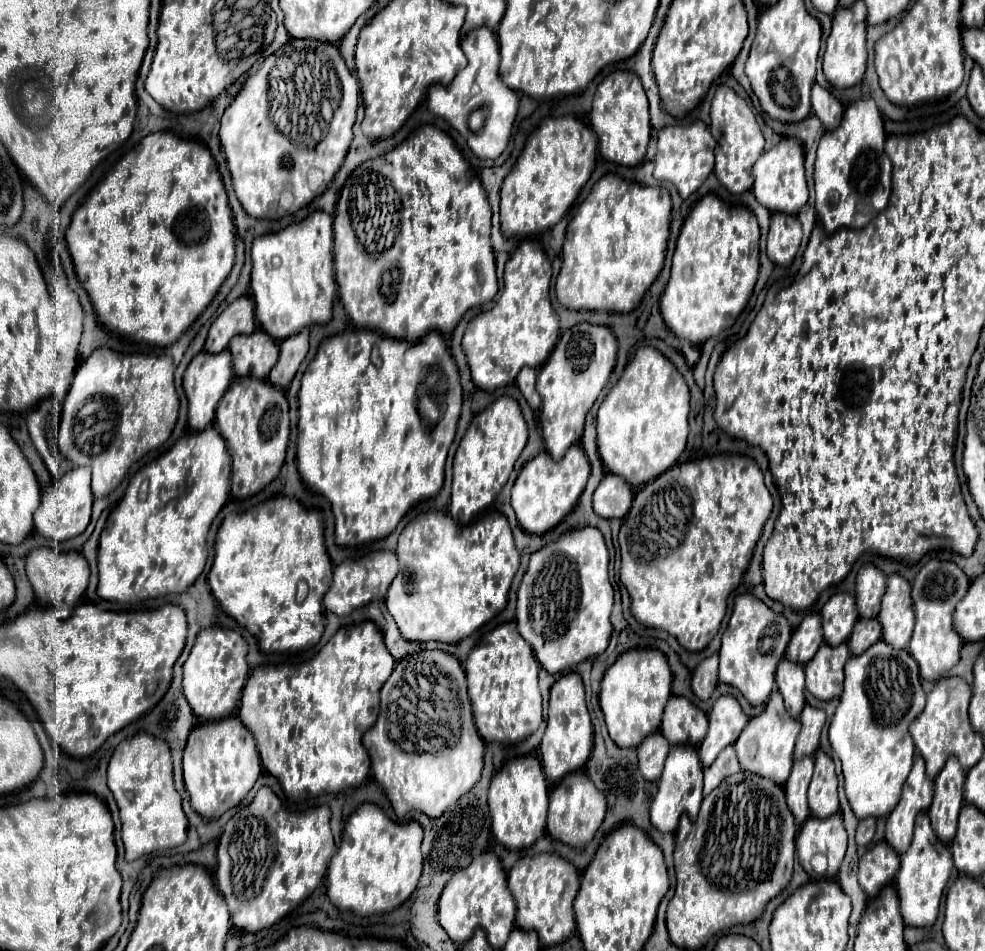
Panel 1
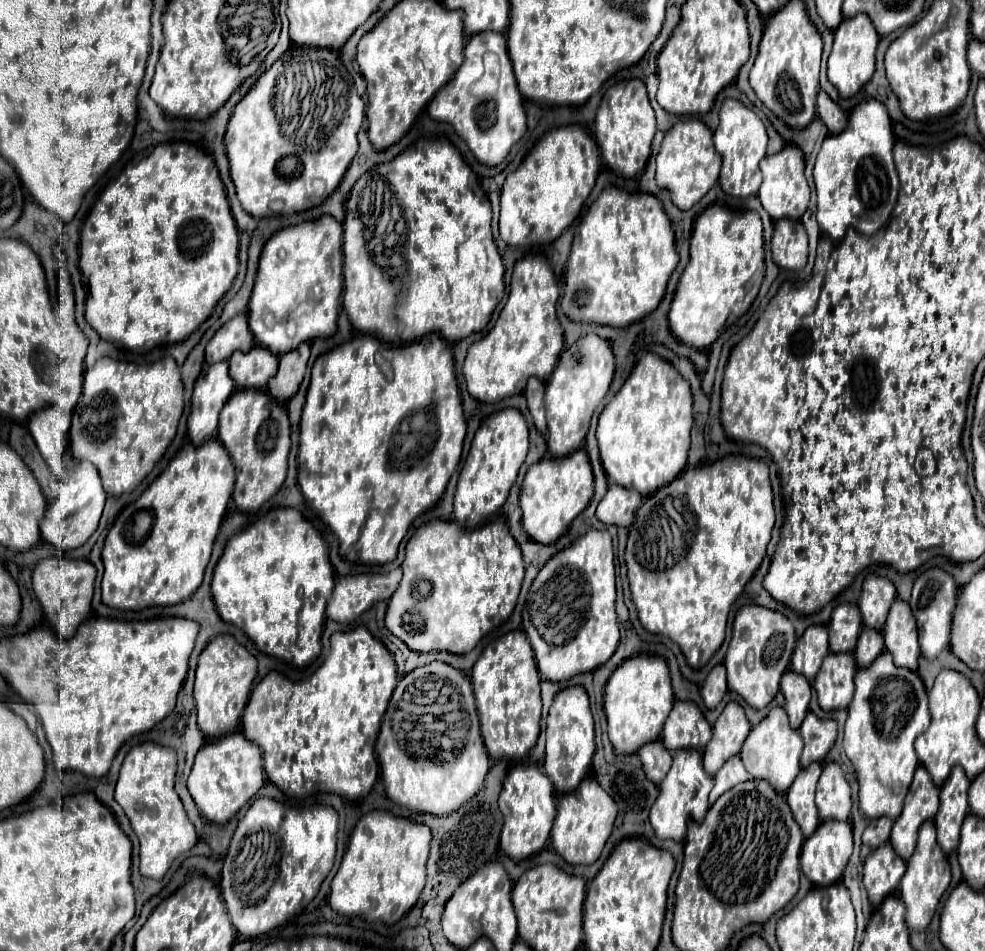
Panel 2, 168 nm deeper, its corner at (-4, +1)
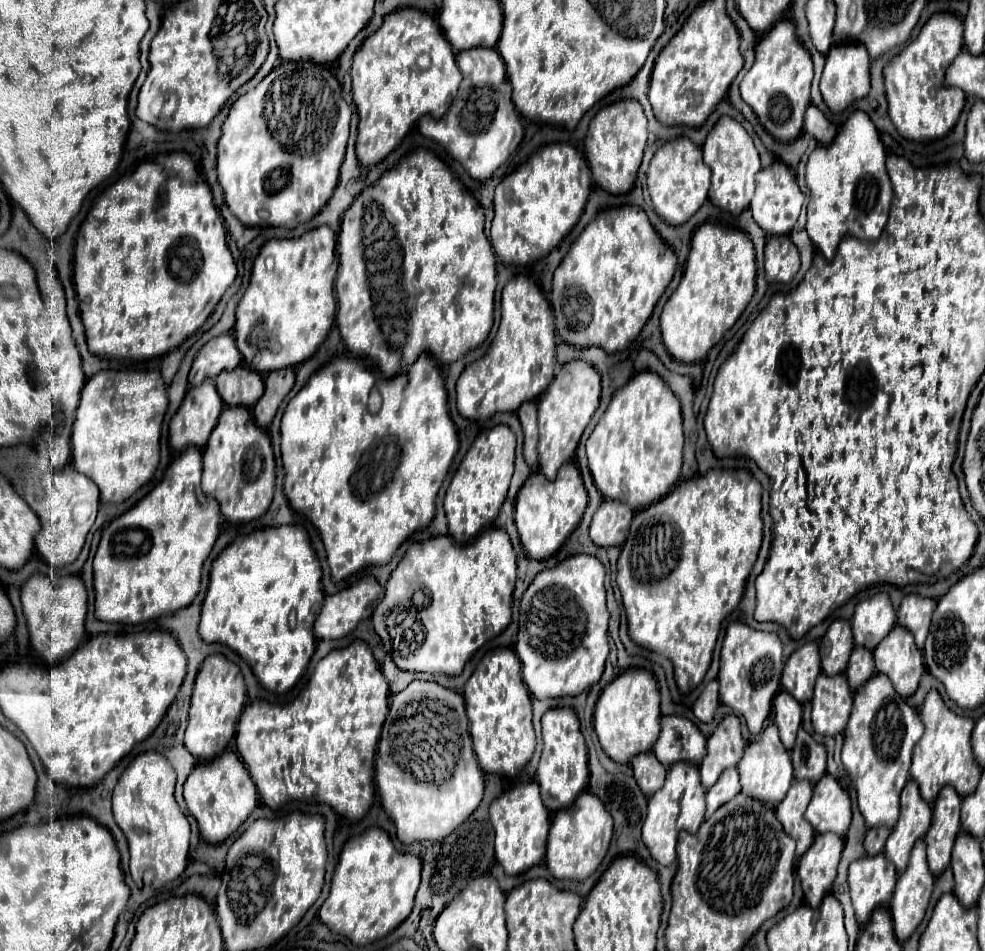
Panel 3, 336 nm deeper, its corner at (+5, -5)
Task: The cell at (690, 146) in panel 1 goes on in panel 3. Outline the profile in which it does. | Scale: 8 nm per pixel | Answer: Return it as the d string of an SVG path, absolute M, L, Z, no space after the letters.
M679 136L665 142L653 156L647 172L647 188L655 212L671 226L679 226L689 220L701 204L707 200L711 168L703 162L701 148L695 146L689 138Z

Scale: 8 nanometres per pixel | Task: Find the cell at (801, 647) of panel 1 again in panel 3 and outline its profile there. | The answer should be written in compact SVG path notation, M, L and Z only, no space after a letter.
M807 642L799 646L785 662L781 686L783 690L793 692L793 696L799 702L811 700L815 676L819 676L819 672L821 672L821 660L817 642Z

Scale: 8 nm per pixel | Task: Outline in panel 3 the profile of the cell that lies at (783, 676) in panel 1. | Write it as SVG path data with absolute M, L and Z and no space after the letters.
M781 690L773 700L773 712L781 742L791 750L795 744L795 732L801 726L801 704L787 690Z

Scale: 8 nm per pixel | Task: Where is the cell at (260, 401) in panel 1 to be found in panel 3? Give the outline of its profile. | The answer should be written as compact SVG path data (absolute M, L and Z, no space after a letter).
M225 406L219 416L219 424L211 430L209 442L203 448L203 492L207 492L219 502L221 514L229 522L249 522L267 512L273 500L273 488L275 488L275 458L267 432L255 426L249 408Z

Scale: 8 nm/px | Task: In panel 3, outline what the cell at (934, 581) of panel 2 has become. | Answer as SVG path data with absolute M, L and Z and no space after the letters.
M907 594L899 606L897 624L907 628L915 636L915 644L919 650L923 650L935 606L937 606L935 598L927 598L921 594Z

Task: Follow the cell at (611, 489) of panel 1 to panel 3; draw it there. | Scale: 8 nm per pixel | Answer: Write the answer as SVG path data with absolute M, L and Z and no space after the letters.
M603 500L589 526L591 540L597 546L621 546L627 538L633 514L635 512L619 500Z

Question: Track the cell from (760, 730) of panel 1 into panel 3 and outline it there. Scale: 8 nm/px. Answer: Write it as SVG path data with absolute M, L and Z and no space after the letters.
M769 724L763 730L761 742L751 742L745 746L745 752L737 764L737 770L739 770L743 794L773 806L777 806L783 800L783 796L787 794L787 788L793 782L793 766L791 766L791 754L781 744L775 724Z

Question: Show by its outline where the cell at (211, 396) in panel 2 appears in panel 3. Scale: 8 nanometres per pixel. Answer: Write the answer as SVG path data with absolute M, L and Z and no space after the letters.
M205 378L203 384L189 388L183 404L169 424L169 444L175 450L183 450L187 446L203 448L223 406L223 398L215 392L213 380Z

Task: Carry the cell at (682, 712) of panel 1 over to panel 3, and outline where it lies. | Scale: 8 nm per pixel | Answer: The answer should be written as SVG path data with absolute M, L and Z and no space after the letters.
M663 716L661 734L655 742L655 756L661 764L671 766L673 762L685 760L699 764L703 760L707 738L701 730L683 716Z

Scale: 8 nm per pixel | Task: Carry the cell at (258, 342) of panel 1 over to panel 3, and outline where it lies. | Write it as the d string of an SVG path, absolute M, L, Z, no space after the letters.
M247 366L221 372L215 378L215 386L225 404L247 404L247 408L251 408L251 404L263 396L263 376Z

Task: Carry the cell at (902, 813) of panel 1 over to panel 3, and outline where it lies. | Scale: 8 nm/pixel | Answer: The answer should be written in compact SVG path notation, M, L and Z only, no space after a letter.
M909 780L901 792L901 816L891 830L883 854L895 864L897 872L907 868L907 860L915 840L927 834L931 824L931 806L921 798L917 782Z

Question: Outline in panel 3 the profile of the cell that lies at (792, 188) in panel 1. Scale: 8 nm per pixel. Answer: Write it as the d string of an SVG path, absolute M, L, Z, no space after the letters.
M775 160L769 168L761 168L755 176L757 180L757 188L755 188L755 196L751 200L751 212L755 222L761 226L761 230L769 236L781 236L781 234L789 234L799 218L805 194L799 190L797 182L795 182L795 174L791 172L791 168L781 162Z

